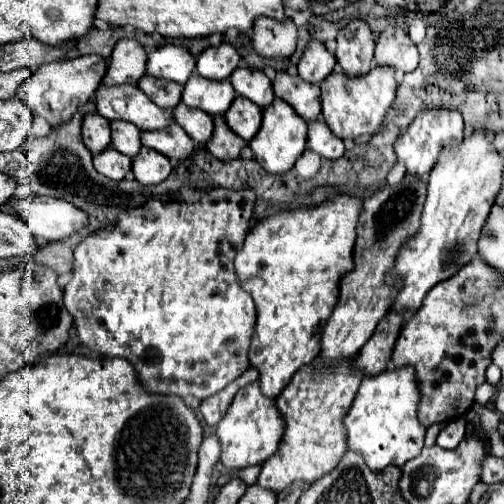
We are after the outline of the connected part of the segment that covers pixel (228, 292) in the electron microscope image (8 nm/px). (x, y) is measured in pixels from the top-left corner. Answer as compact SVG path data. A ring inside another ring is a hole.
M183 188L181 196L185 198L183 202L169 202L161 204L161 200L151 200L149 204L127 210L123 216L119 216L119 224L115 230L101 230L95 234L89 234L75 250L75 260L73 260L73 278L65 286L63 296L65 296L65 308L73 316L75 328L79 342L97 352L101 358L113 358L121 356L133 364L137 370L139 386L147 394L165 394L165 396L195 396L197 400L205 400L219 390L223 390L227 384L237 380L247 368L247 352L249 352L249 342L251 342L251 332L255 326L255 304L247 292L243 292L237 284L235 268L233 268L233 258L237 250L243 246L245 234L249 230L249 220L253 218L253 206L255 206L255 194L251 190L241 190L241 192L231 192L231 190L211 190L211 192L197 192L191 188Z

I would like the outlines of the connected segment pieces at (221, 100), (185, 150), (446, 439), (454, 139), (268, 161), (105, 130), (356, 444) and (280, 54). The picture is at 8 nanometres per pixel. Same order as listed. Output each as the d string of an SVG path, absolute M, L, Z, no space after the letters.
M193 74L183 90L183 104L199 108L211 116L223 116L233 100L235 90L229 80L223 80L223 84L211 84L211 80L199 80L199 76Z
M175 124L175 128L167 128L167 132L143 132L141 134L143 146L161 152L173 162L185 160L195 152L193 140Z
M463 418L451 420L441 428L441 432L437 436L437 446L453 450L463 442L463 438L465 438L465 420Z
M425 110L415 116L411 126L397 138L395 154L397 160L405 164L407 174L425 180L435 168L439 154L445 146L455 146L463 140L463 118L455 110Z
M277 98L271 104L271 108L263 108L263 124L259 132L253 136L253 140L249 142L249 146L253 150L255 160L261 164L265 172L285 174L293 168L297 158L303 154L305 136L307 136L307 124L303 124L303 120L299 120L299 116L295 116L295 112L291 112L291 108L287 108L287 104L283 104L283 100Z
M87 114L83 120L83 142L93 156L111 146L111 124L101 114Z
M413 368L387 370L379 376L369 376L361 382L351 410L343 424L347 430L347 448L363 456L373 472L387 466L403 466L407 460L419 456L425 438L425 426L418 418L419 390Z
M259 18L255 20L251 44L263 58L289 58L295 52L297 28L289 18L285 22Z

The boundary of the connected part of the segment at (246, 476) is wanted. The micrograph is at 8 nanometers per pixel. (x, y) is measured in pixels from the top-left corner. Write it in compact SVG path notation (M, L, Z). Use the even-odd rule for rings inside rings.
M260 465L250 466L241 470L238 470L239 477L247 484L253 485L257 482L261 471Z

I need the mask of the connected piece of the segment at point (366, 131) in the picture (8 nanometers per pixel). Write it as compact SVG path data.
M375 66L367 76L357 76L355 80L341 76L341 72L333 72L331 76L327 76L327 82L321 84L323 120L329 126L329 130L341 140L371 138L375 132L379 132L385 114L393 106L395 88L397 84L391 68Z

